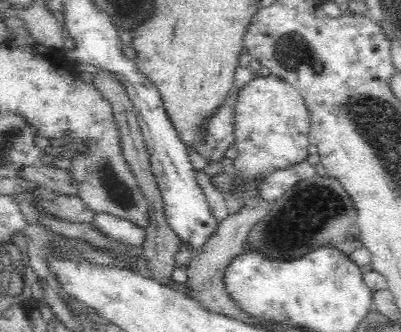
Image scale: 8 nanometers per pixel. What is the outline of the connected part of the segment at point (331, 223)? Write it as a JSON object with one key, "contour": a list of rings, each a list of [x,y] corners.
{"contour":[[[317,174],[311,181],[301,181],[293,189],[289,189],[275,205],[268,209],[263,217],[249,233],[245,253],[250,255],[261,255],[269,263],[288,264],[291,261],[299,261],[313,252],[320,252],[321,249],[333,249],[341,253],[342,257],[349,259],[350,254],[355,250],[364,247],[362,236],[357,226],[358,212],[353,199],[336,178],[324,178]]]}

